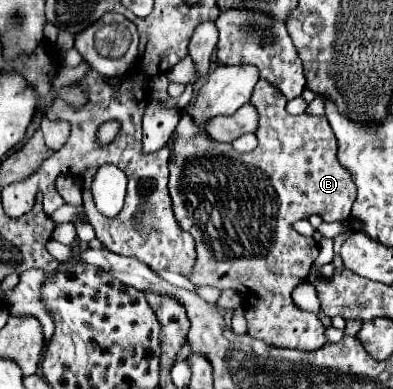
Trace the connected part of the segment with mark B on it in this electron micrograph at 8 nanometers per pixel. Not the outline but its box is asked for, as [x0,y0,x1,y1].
[167,79,357,351]

